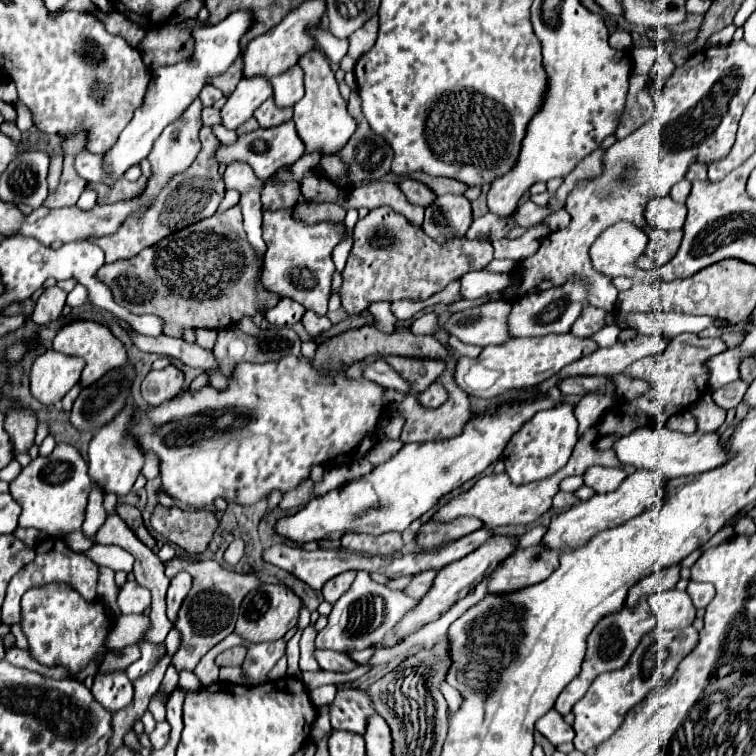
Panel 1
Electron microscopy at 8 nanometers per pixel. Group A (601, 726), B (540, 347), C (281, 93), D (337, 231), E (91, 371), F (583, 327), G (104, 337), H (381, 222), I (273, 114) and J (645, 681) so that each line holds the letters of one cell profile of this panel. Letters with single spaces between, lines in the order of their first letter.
A J
B
C
D
E G
F
H
I

